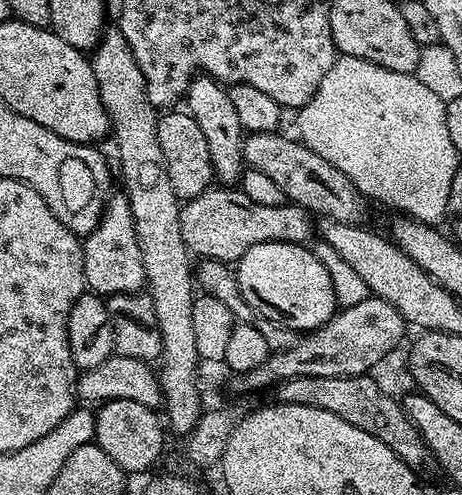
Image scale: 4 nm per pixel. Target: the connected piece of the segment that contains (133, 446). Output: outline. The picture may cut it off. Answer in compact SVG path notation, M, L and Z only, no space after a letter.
M132 399L101 402L94 413L94 441L127 475L142 473L157 463L166 441L162 429L163 418L155 410L144 407L144 403L132 403Z

